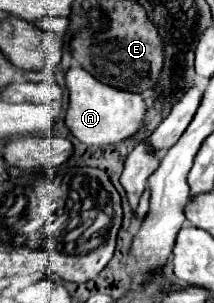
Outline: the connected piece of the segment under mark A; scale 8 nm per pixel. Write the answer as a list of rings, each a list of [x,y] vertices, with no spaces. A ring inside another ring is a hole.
[[[76,64],[64,72],[64,80],[68,88],[68,106],[66,106],[64,124],[70,130],[70,134],[80,142],[94,146],[116,144],[132,136],[142,126],[146,106],[140,94],[102,84]]]

